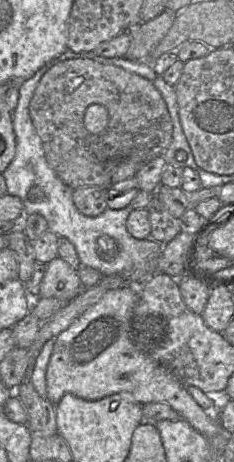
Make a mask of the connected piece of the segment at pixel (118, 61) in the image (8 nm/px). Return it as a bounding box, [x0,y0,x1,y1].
[32,49,158,82]

